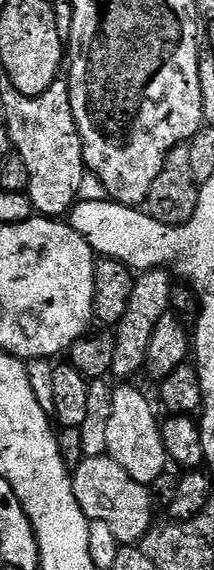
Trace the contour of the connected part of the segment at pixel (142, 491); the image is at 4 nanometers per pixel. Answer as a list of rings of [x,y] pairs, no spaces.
[[[109,456],[83,457],[80,465],[73,469],[73,491],[81,511],[88,521],[104,521],[119,540],[120,546],[131,547],[142,542],[153,524],[153,493],[150,488],[137,483]]]

